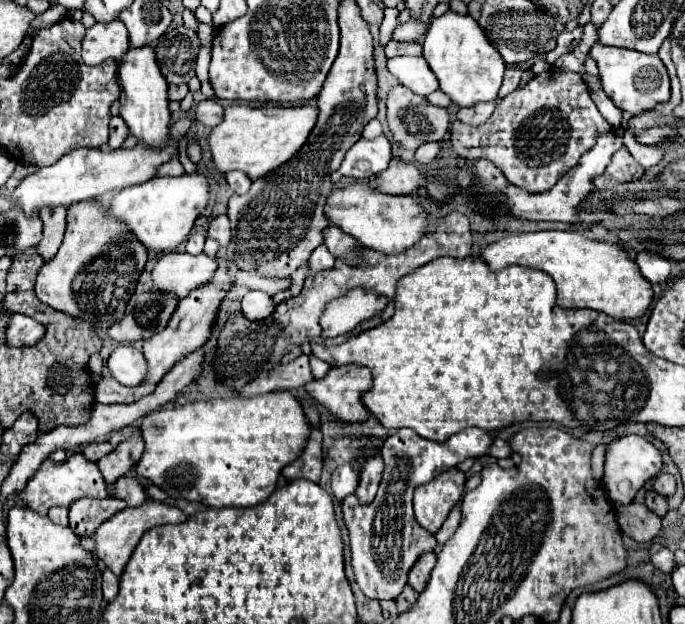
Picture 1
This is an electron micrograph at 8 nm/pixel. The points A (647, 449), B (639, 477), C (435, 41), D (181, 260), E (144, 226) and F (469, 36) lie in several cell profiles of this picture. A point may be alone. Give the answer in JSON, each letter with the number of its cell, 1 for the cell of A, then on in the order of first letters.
{"A":1,"B":1,"C":2,"D":3,"E":4,"F":2}

